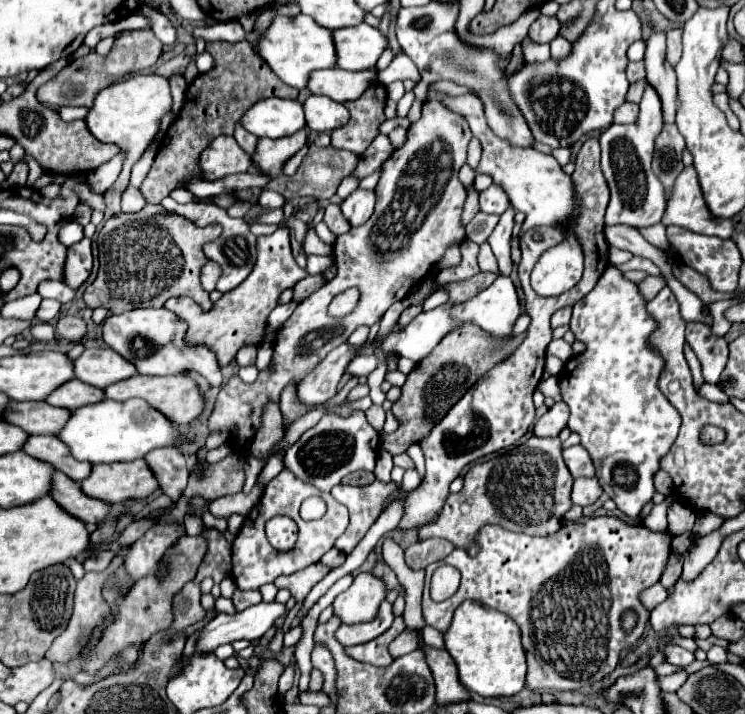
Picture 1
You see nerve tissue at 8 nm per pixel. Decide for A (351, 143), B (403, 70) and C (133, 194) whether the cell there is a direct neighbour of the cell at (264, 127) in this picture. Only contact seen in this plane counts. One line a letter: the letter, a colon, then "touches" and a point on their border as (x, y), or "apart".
A: apart
B: apart
C: apart

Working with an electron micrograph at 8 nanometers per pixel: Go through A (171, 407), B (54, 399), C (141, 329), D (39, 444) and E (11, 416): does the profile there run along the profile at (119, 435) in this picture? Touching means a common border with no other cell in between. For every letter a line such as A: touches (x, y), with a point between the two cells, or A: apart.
A: touches (148, 404)
B: touches (86, 404)
C: apart
D: touches (70, 451)
E: touches (64, 423)

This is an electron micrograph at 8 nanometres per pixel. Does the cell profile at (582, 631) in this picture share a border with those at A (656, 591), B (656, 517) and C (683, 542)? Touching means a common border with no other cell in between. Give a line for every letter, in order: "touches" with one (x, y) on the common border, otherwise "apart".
A: touches (640, 599)
B: touches (652, 530)
C: touches (670, 544)

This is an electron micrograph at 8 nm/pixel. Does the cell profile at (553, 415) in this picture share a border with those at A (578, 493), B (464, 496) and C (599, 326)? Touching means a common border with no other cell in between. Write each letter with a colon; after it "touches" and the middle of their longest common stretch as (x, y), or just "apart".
A: apart
B: touches (545, 437)
C: touches (569, 411)

